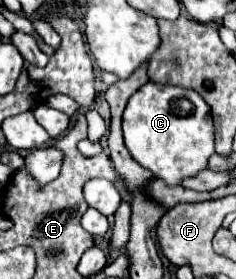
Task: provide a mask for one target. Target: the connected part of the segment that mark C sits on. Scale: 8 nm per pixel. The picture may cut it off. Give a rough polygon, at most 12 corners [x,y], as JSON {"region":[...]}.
{"region":[[149,81],[123,113],[133,159],[169,185],[215,153],[195,89]]}

